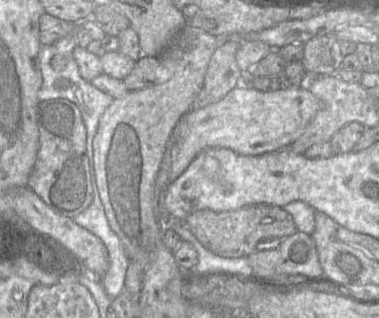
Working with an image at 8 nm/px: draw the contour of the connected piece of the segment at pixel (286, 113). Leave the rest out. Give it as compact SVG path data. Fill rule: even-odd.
M239 84L219 101L198 110L190 110L179 120L172 131L170 182L177 179L201 152L209 148L228 148L245 156L283 149L303 134L319 108L318 99L305 86L259 91L249 85Z

